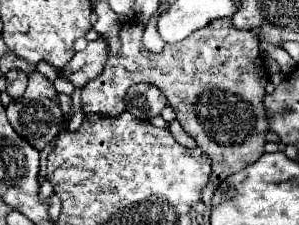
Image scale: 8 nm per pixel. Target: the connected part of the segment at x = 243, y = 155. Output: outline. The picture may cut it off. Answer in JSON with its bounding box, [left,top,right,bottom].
[81,19,269,209]

